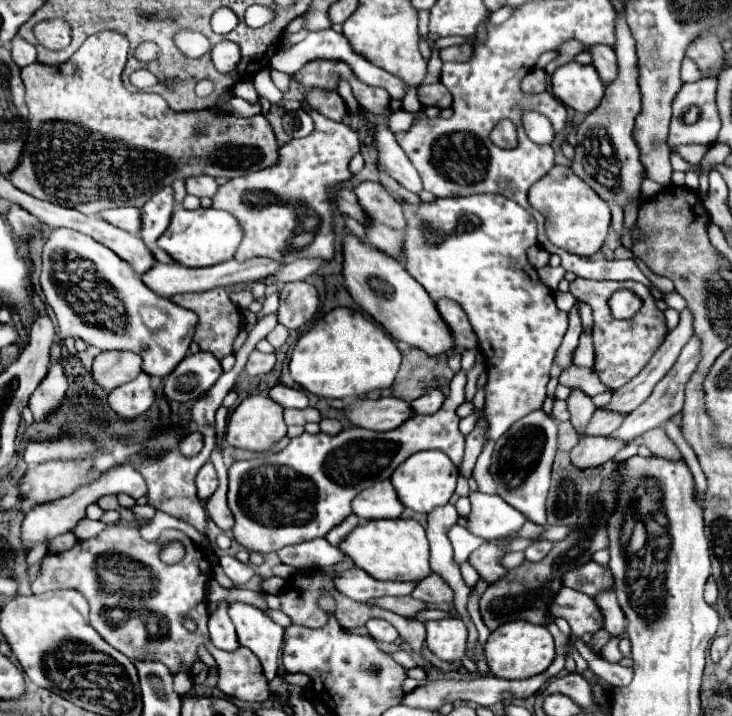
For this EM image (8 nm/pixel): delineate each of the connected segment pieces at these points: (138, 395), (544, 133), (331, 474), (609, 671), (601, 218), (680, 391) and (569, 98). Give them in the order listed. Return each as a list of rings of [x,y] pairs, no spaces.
[[[140,372],[134,380],[114,388],[108,394],[108,404],[112,410],[126,420],[144,414],[154,404],[154,400],[156,392],[152,388],[152,378],[146,372]]]
[[[528,112],[528,114],[524,114],[522,120],[524,120],[524,130],[532,142],[550,144],[554,140],[554,128],[544,114]]]
[[[460,370],[452,382],[450,382],[450,394],[444,400],[444,406],[436,414],[416,414],[408,422],[400,424],[394,430],[388,432],[374,432],[366,428],[346,426],[338,434],[300,434],[290,440],[290,444],[280,452],[270,452],[256,456],[252,460],[234,462],[228,468],[228,508],[234,514],[234,528],[232,536],[236,542],[240,542],[244,548],[268,554],[276,552],[284,546],[324,538],[334,526],[342,524],[352,514],[352,500],[368,486],[372,486],[376,480],[388,480],[392,476],[392,470],[396,470],[410,454],[418,450],[430,450],[438,448],[446,452],[456,466],[460,466],[464,456],[464,434],[458,430],[458,416],[454,410],[464,402],[464,386],[466,386],[466,374]]]
[[[570,634],[570,640],[578,648],[578,652],[588,660],[588,668],[594,670],[608,684],[612,684],[612,686],[628,686],[628,682],[632,682],[632,670],[630,668],[624,668],[620,664],[612,664],[612,662],[606,662],[602,658],[596,658],[596,654],[590,652],[590,648],[582,642],[580,636],[576,638],[576,636]]]
[[[554,166],[530,188],[528,198],[546,218],[546,234],[554,246],[578,256],[594,256],[602,248],[610,228],[610,206],[568,166]]]
[[[694,336],[694,338],[690,338],[690,342],[682,348],[682,352],[680,352],[676,364],[670,368],[670,372],[656,384],[652,396],[650,396],[642,406],[638,406],[632,414],[628,414],[628,416],[624,418],[622,426],[620,426],[618,430],[614,430],[608,438],[612,438],[612,440],[622,440],[622,442],[632,442],[632,440],[636,440],[638,436],[642,436],[644,432],[648,432],[648,430],[652,430],[652,428],[656,428],[656,426],[664,426],[666,420],[670,420],[672,416],[680,414],[680,412],[682,412],[682,406],[684,406],[684,386],[686,386],[686,382],[688,382],[692,370],[696,368],[696,360],[700,360],[700,344],[696,342],[696,336]]]
[[[568,62],[552,74],[552,94],[568,108],[588,114],[604,96],[604,84],[590,64]]]

